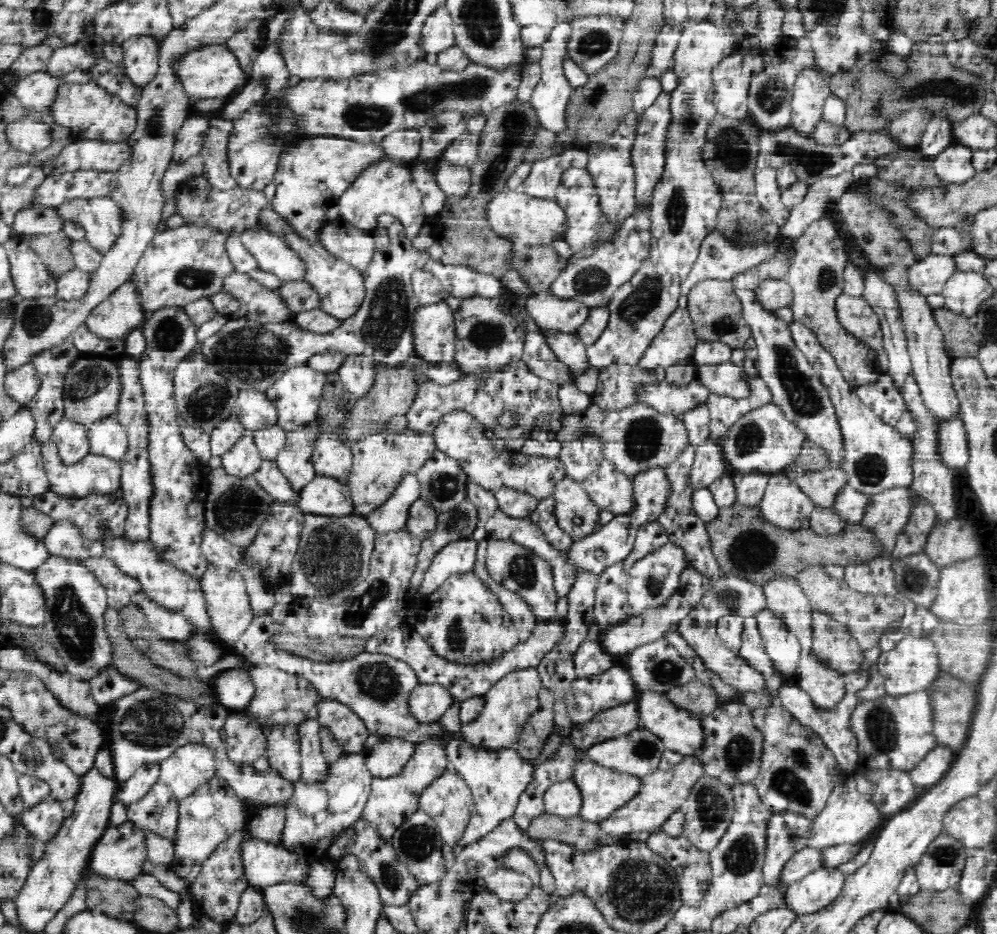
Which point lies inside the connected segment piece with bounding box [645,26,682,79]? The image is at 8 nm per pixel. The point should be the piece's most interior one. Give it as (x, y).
(663, 50)

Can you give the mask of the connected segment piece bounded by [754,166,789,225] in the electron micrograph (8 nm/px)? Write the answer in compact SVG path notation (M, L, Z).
M767 166L755 172L755 195L762 210L771 214L776 224L786 224L789 210L781 203L781 192L778 190L777 169Z

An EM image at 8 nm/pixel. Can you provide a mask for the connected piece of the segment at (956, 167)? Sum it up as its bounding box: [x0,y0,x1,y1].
[934,144,978,186]

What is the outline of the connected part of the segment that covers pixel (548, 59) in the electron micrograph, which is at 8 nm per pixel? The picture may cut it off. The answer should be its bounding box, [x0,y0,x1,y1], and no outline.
[528,21,575,132]

